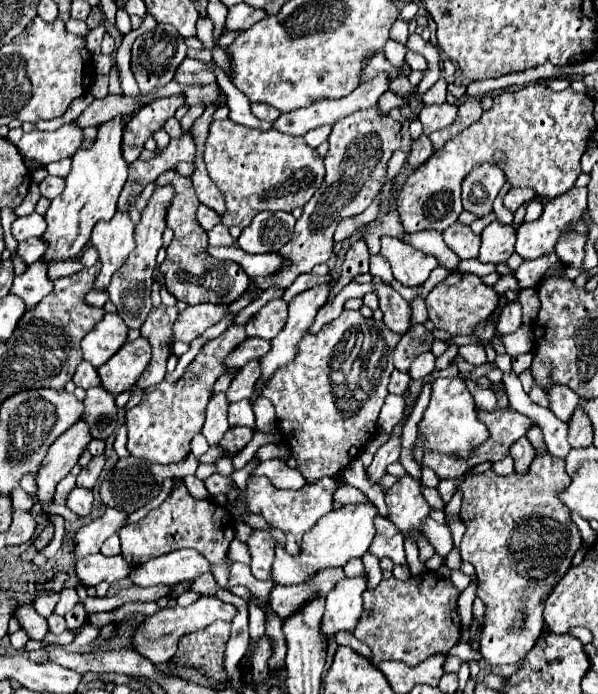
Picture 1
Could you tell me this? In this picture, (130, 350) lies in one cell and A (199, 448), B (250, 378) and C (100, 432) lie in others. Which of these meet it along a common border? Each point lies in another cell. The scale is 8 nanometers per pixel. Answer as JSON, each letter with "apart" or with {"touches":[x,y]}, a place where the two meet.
{"A":"apart","B":"apart","C":{"touches":[107,390]}}

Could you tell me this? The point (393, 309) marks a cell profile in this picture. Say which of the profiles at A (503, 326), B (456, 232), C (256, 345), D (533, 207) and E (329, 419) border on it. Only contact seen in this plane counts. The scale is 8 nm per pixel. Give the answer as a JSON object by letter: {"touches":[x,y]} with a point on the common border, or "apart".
{"A":"apart","B":"apart","C":"apart","D":"apart","E":{"touches":[390,329]}}

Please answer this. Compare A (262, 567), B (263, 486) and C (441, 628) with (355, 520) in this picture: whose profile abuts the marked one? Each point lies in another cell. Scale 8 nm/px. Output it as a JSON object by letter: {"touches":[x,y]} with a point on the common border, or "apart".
{"A":{"touches":[273,560]},"B":{"touches":[305,534]},"C":"apart"}

